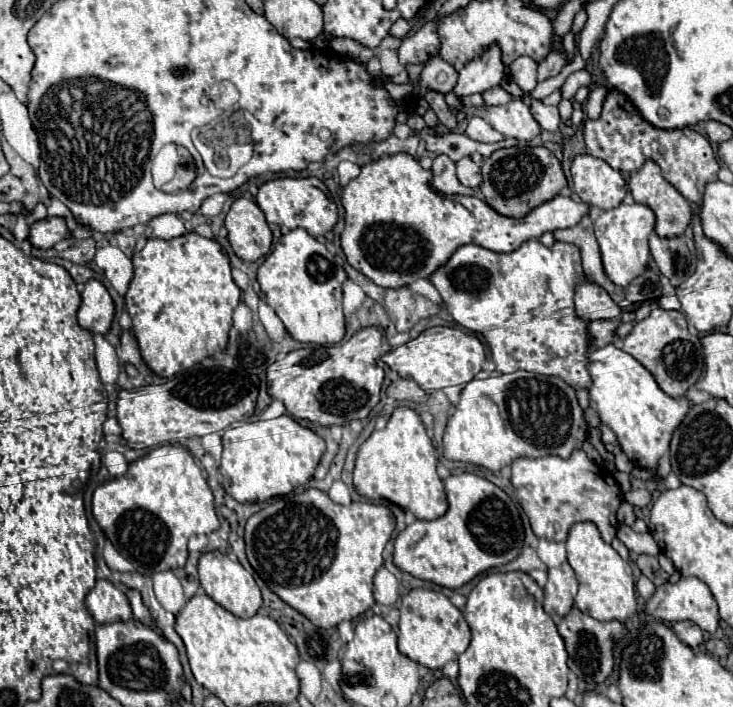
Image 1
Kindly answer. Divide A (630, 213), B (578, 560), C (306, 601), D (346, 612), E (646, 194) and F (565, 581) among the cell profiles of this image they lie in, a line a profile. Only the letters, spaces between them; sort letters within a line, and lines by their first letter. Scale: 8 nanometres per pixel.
A
B
C D
E
F

